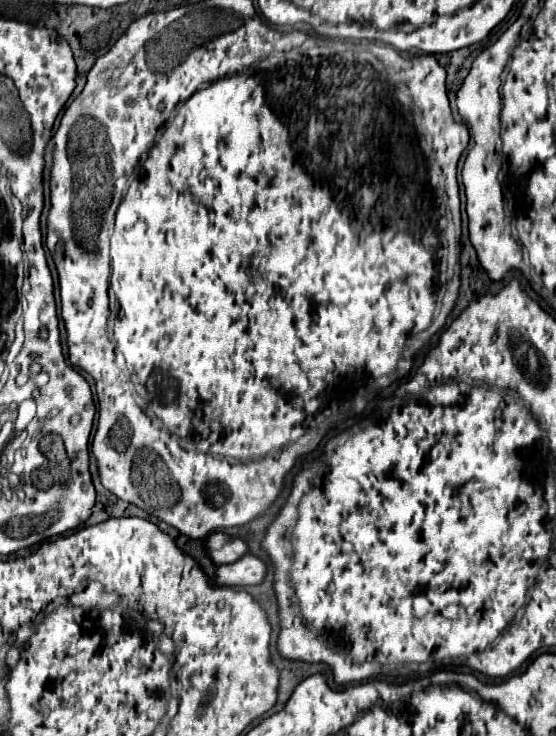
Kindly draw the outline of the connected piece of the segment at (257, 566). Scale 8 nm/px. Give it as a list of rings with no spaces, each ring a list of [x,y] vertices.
[[[244,555],[240,561],[222,565],[216,571],[216,583],[218,585],[230,585],[230,587],[246,587],[246,585],[258,585],[266,579],[266,563],[256,555]]]

